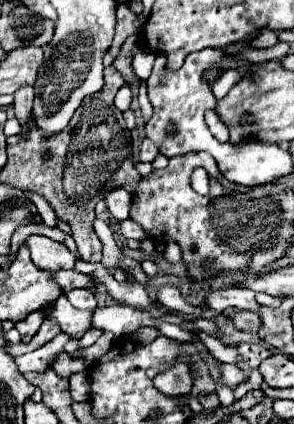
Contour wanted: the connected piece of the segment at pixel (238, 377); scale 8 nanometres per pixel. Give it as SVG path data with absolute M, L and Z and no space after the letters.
M215 360L215 364L217 364L219 372L221 372L221 378L217 382L223 382L231 390L245 380L245 372L239 366L235 366L235 364L223 364L223 362L217 362L217 360Z

